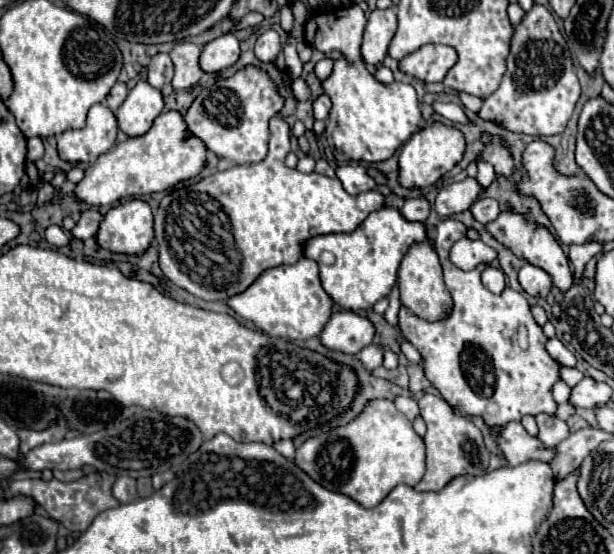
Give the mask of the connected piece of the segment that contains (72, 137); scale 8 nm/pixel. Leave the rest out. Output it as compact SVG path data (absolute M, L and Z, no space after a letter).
M95 104L89 110L89 122L81 130L67 130L57 138L59 158L65 162L93 164L101 154L115 144L117 120L105 104Z

